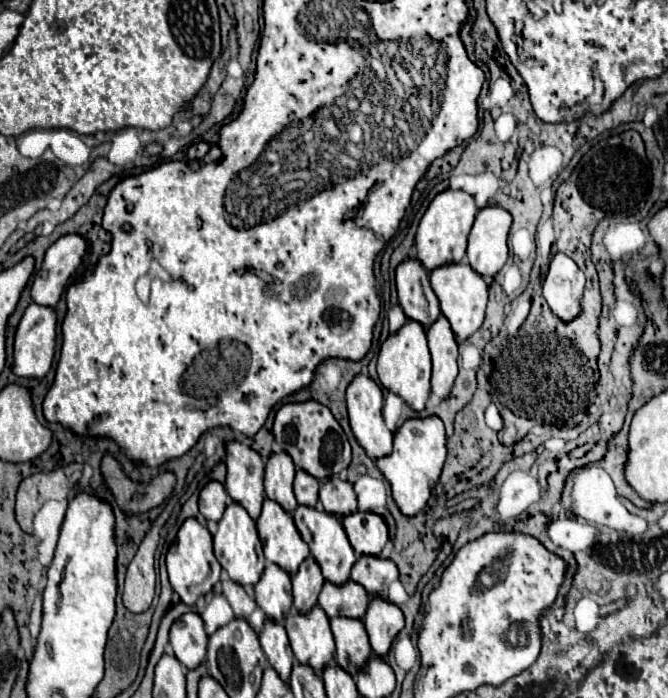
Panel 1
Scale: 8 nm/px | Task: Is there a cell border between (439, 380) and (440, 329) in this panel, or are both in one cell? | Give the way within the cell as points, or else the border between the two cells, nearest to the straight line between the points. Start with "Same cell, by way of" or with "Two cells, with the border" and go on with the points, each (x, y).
Same cell, by way of (442, 377)

